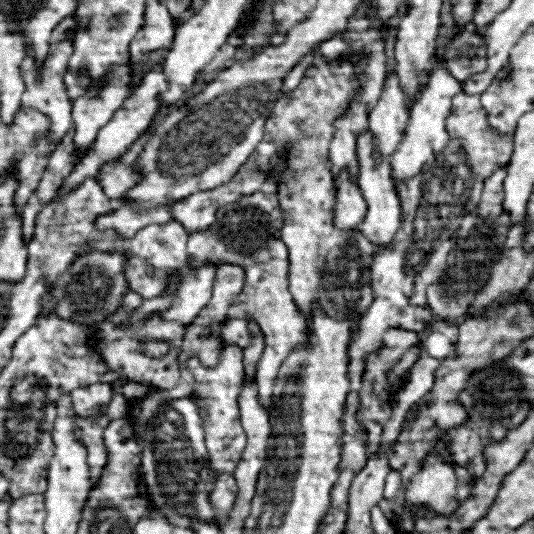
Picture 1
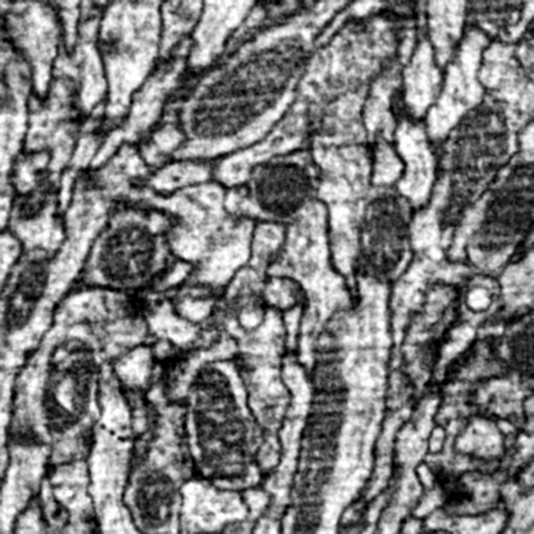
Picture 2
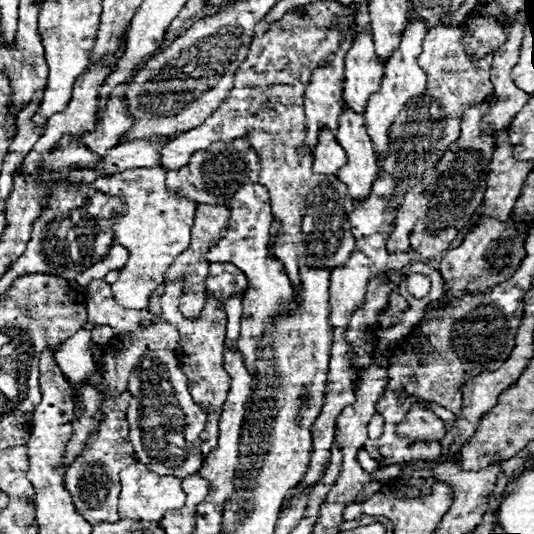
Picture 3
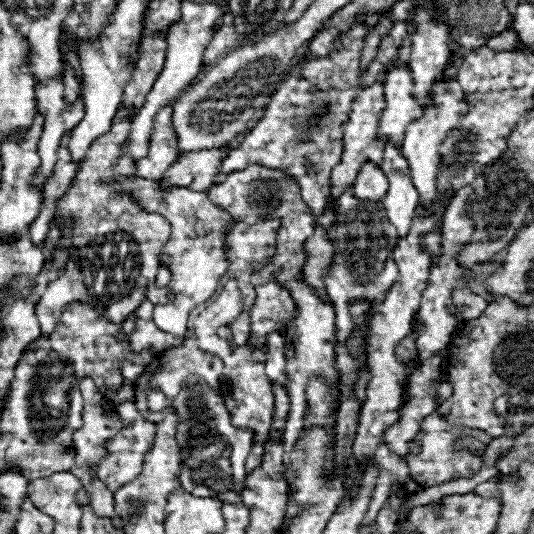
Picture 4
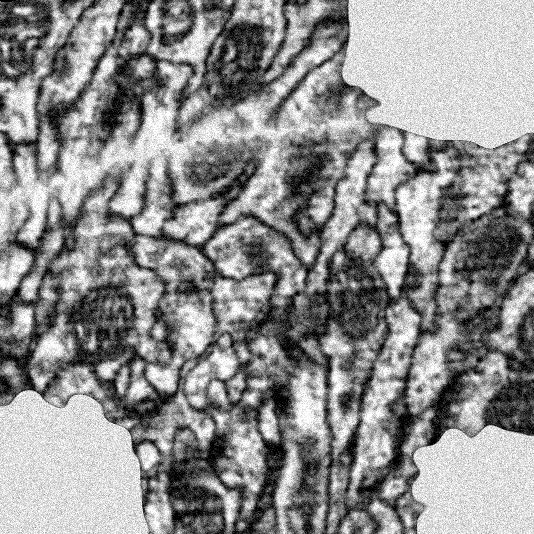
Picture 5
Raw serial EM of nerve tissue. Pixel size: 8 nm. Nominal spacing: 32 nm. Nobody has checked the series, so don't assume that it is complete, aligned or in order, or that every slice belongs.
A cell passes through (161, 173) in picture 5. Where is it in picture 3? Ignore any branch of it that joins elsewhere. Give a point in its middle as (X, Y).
(108, 129)

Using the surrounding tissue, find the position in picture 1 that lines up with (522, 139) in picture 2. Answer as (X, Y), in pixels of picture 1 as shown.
(487, 187)

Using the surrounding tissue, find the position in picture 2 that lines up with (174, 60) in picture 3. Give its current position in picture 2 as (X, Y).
(233, 74)

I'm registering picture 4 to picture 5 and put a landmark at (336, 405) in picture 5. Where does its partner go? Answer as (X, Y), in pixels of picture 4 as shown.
(344, 349)

